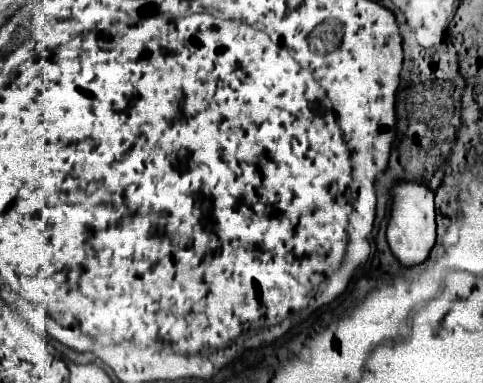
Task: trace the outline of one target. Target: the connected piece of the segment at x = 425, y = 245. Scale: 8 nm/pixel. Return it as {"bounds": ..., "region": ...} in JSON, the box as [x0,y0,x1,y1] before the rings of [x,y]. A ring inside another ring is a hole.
{"bounds":[386,182,436,266],"region":[[[396,182],[390,190],[392,196],[392,214],[388,220],[386,238],[392,248],[392,254],[404,264],[414,266],[428,258],[434,242],[436,242],[436,214],[434,214],[434,192],[418,182]]]}

